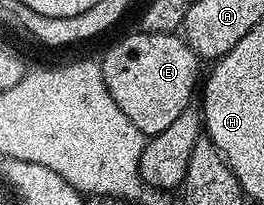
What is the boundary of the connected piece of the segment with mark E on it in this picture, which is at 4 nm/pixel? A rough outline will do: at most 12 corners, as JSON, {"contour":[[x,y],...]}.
{"contour":[[133,31],[99,61],[110,98],[151,138],[193,103],[198,57]]}

